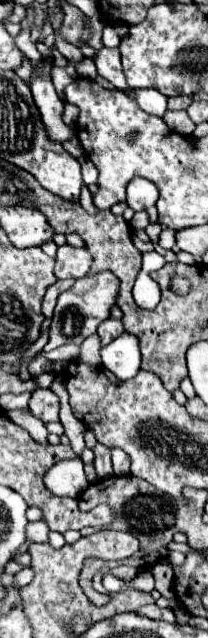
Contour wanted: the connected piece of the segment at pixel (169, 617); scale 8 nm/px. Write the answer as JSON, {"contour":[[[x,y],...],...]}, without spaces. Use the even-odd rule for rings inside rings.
{"contour":[[[149,604],[149,606],[141,606],[139,610],[135,610],[135,614],[151,618],[151,620],[165,620],[165,622],[175,622],[175,614],[171,610],[161,610],[157,604]]]}

